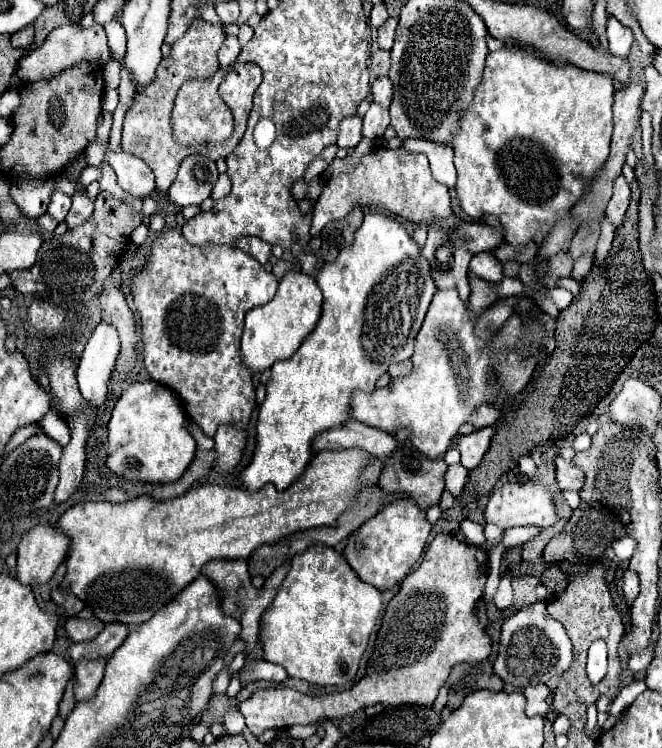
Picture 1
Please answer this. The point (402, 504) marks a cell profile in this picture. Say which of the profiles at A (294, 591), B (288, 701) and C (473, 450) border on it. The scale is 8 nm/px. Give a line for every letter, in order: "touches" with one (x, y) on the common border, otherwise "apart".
A: touches (355, 571)
B: touches (408, 573)
C: apart

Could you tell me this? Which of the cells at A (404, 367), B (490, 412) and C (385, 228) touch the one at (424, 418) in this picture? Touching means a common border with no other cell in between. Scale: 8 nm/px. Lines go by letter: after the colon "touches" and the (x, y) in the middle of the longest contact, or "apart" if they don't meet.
A: touches (408, 373)
B: touches (471, 414)
C: touches (421, 324)

